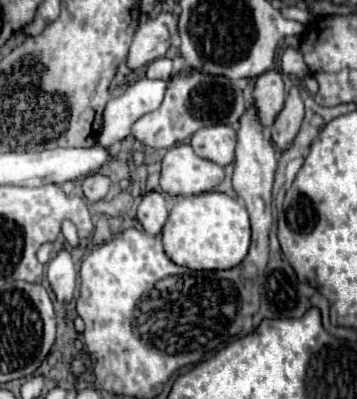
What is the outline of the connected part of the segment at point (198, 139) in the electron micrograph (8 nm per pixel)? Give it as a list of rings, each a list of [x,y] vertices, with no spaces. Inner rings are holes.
[[[211,125],[199,129],[191,139],[191,147],[199,157],[225,167],[233,161],[235,129],[231,125]]]

